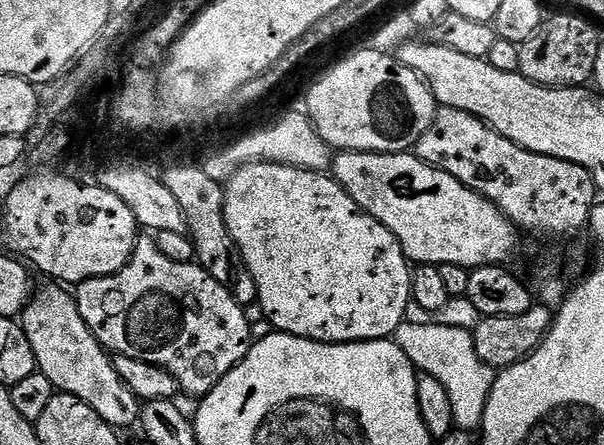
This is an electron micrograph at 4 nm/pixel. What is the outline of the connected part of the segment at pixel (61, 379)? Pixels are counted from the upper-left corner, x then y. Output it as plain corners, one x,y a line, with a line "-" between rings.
47,283
44,289
36,288
27,303
26,309
21,314
21,324
25,335
29,339
29,347
33,347
38,372
43,373
45,379
49,379
49,383
53,383
56,391
73,395
84,401
89,407
93,407
93,411
97,411
97,415
101,415
101,419
108,421
112,427
131,425
134,421
136,424
141,417
139,398
119,376
108,350
104,349
97,338
89,331
85,319
81,319
78,300
72,294
70,297
66,292
70,293
66,288
55,283

